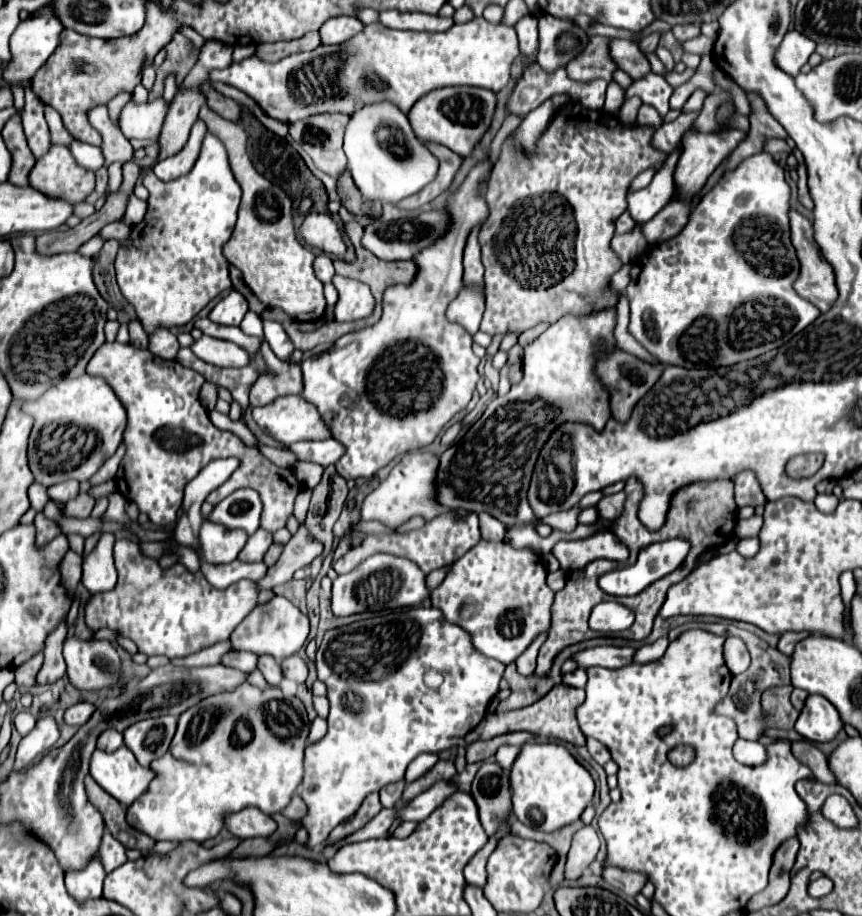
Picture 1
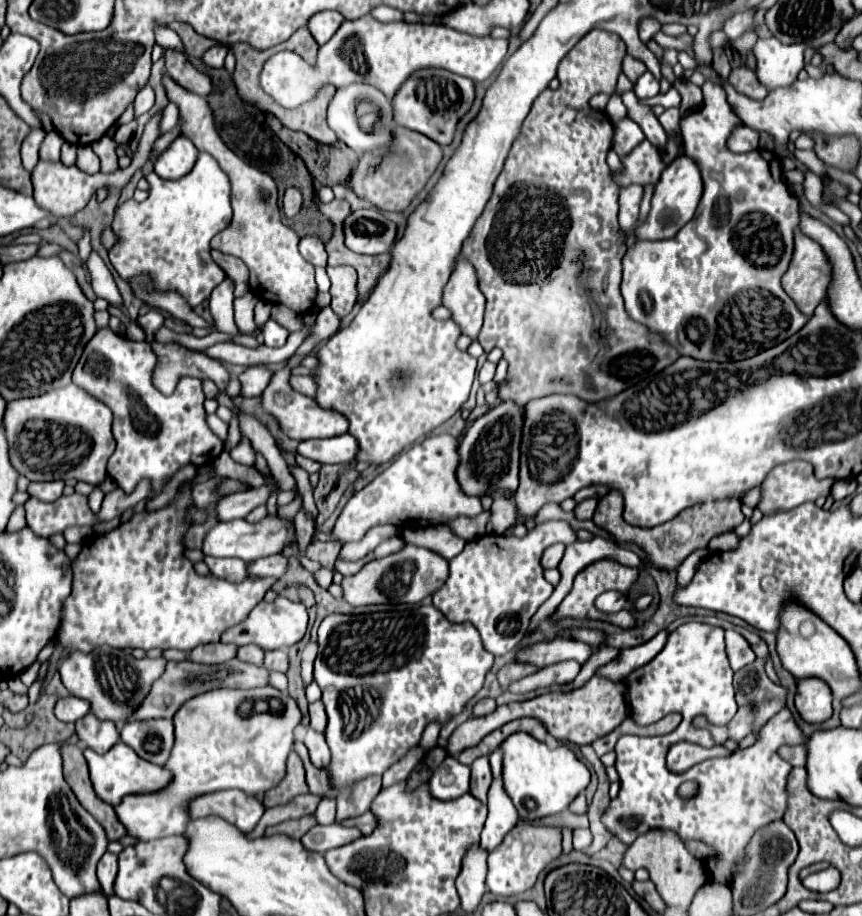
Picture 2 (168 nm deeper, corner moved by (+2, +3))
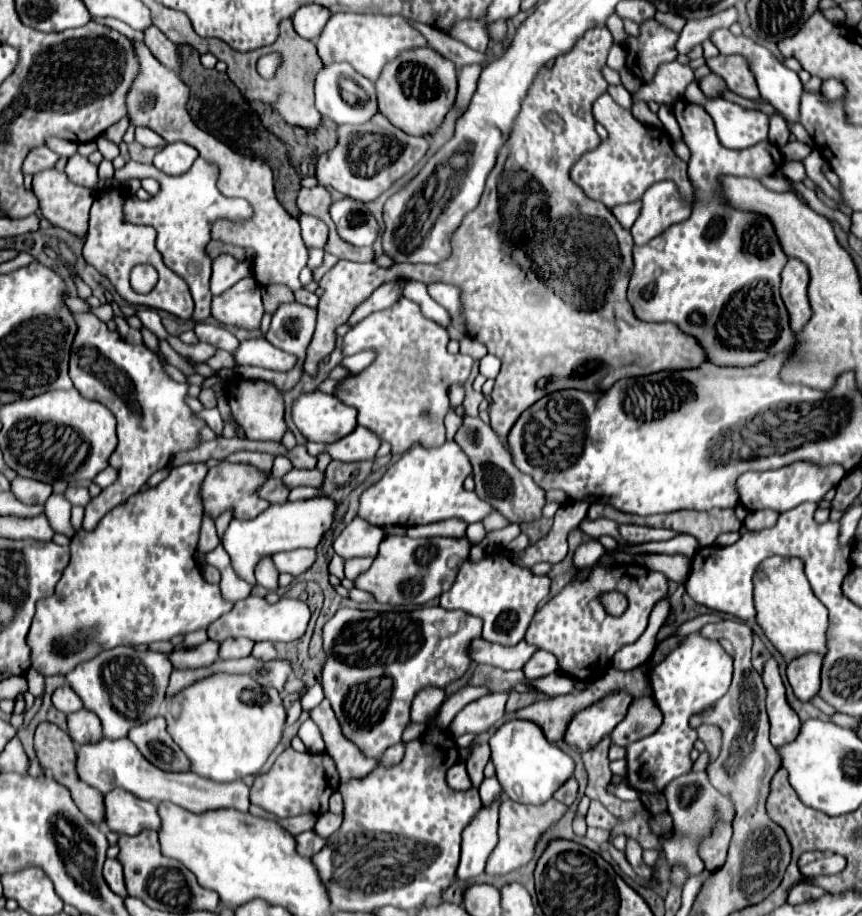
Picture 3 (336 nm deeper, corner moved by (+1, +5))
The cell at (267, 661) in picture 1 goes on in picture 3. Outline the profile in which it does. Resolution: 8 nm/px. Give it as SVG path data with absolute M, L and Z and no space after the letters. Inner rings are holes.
M237 638L237 640L225 640L221 642L221 660L231 660L231 658L245 658L251 654L255 642L253 640L245 640L245 638Z

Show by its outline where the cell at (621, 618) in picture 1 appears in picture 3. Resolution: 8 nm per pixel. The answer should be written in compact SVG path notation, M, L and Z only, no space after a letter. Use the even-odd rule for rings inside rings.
M617 564L611 570L595 568L593 572L593 580L577 582L573 578L573 582L561 594L557 594L541 610L537 610L537 616L533 616L533 622L529 624L525 636L529 644L553 652L557 660L561 660L561 672L583 682L597 680L609 668L615 650L619 650L625 644L633 644L645 632L653 606L667 596L667 578L639 564ZM609 590L617 590L629 600L627 612L619 618L609 616L599 604L599 594Z

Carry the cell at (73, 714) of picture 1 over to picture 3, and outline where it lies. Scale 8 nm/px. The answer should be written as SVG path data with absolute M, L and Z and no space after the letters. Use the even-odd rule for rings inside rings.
M65 684L65 686L61 686L61 688L57 688L57 690L53 692L53 706L55 706L59 712L63 712L63 714L71 714L71 712L81 710L81 708L83 708L83 702L81 702L79 696L71 690L71 686Z

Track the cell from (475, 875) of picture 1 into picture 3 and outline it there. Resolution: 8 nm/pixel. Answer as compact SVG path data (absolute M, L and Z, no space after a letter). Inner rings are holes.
M495 776L483 780L479 794L481 794L481 802L483 802L485 806L491 806L491 804L495 804L495 802L503 802L503 798L505 798L505 792L503 792L501 784L495 780Z

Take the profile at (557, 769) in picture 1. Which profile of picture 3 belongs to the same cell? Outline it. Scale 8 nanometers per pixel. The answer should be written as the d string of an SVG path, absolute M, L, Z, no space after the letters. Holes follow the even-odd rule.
M513 720L503 724L489 740L491 760L497 768L497 780L505 788L505 794L521 804L541 806L553 798L553 794L573 778L575 762L557 744L545 740L541 728L527 720Z

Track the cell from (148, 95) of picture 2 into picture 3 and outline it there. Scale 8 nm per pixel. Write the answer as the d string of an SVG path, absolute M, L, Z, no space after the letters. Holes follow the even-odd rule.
M123 116L123 120L121 122L117 122L117 124L113 124L105 134L107 134L107 138L109 140L113 140L115 144L119 144L121 142L121 138L123 138L123 134L125 134L125 130L129 128L129 118L127 116Z

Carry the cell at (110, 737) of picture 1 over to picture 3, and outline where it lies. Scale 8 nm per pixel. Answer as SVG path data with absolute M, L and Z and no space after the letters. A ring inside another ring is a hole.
M81 708L81 712L69 714L67 724L69 724L69 736L73 738L77 746L93 744L103 738L103 728L101 728L99 718L87 708Z

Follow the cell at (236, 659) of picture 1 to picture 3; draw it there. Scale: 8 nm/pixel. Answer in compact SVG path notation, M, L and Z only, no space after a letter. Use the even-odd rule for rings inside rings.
M207 640L191 650L175 650L169 654L169 660L173 660L175 668L201 668L209 666L219 658L219 646L213 640Z

